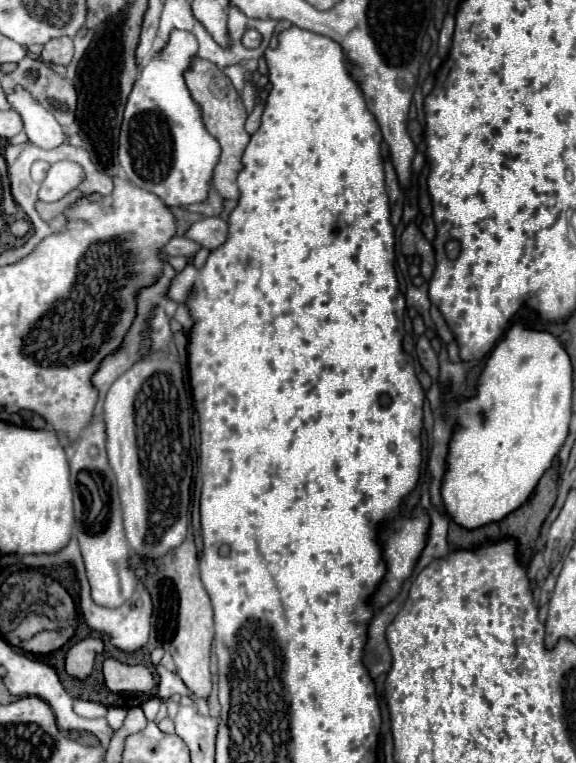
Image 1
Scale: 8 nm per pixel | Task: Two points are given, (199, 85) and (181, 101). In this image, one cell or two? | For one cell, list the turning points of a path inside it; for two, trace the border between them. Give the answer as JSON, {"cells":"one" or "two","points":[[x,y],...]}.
{"cells":"two","points":[[197,57],[193,60],[191,69],[184,75],[185,82],[188,84],[191,96],[197,101],[197,104],[201,105],[205,126],[219,141]]}

